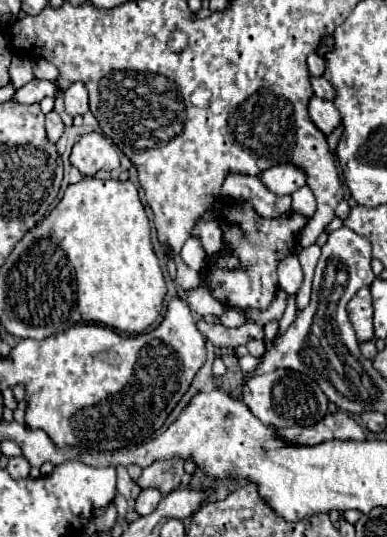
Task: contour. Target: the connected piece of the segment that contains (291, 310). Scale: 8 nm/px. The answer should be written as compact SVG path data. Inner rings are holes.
M290 297L288 299L288 311L286 311L286 315L280 319L280 329L284 331L284 329L288 329L288 325L294 321L294 317L296 317L296 301L294 301L296 297Z

